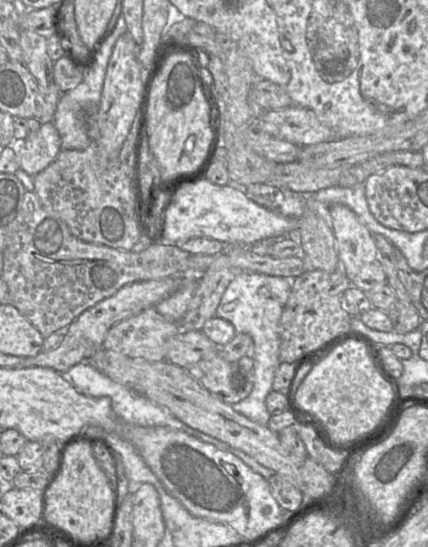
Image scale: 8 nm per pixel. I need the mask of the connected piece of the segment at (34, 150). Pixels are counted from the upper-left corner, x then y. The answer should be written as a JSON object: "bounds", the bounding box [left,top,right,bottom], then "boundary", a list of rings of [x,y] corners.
{"bounds":[17,122,61,176],"boundary":[[[53,122],[41,124],[34,134],[29,134],[17,144],[19,168],[35,176],[48,167],[61,151],[61,138]]]}

